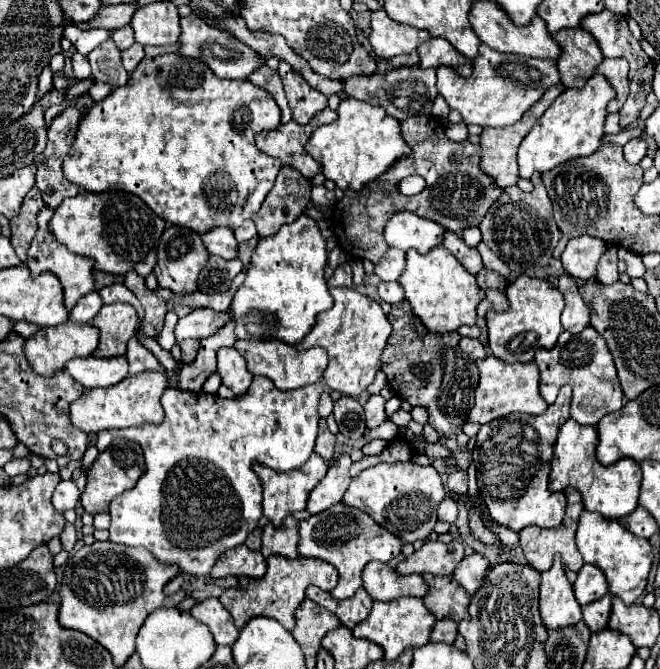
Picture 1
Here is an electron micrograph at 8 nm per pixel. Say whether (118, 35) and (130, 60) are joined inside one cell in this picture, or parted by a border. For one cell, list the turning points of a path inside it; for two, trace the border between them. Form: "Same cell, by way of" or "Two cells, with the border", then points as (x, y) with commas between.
Two cells, with the border (122, 51), (126, 50), (127, 48), (130, 48), (136, 41)

